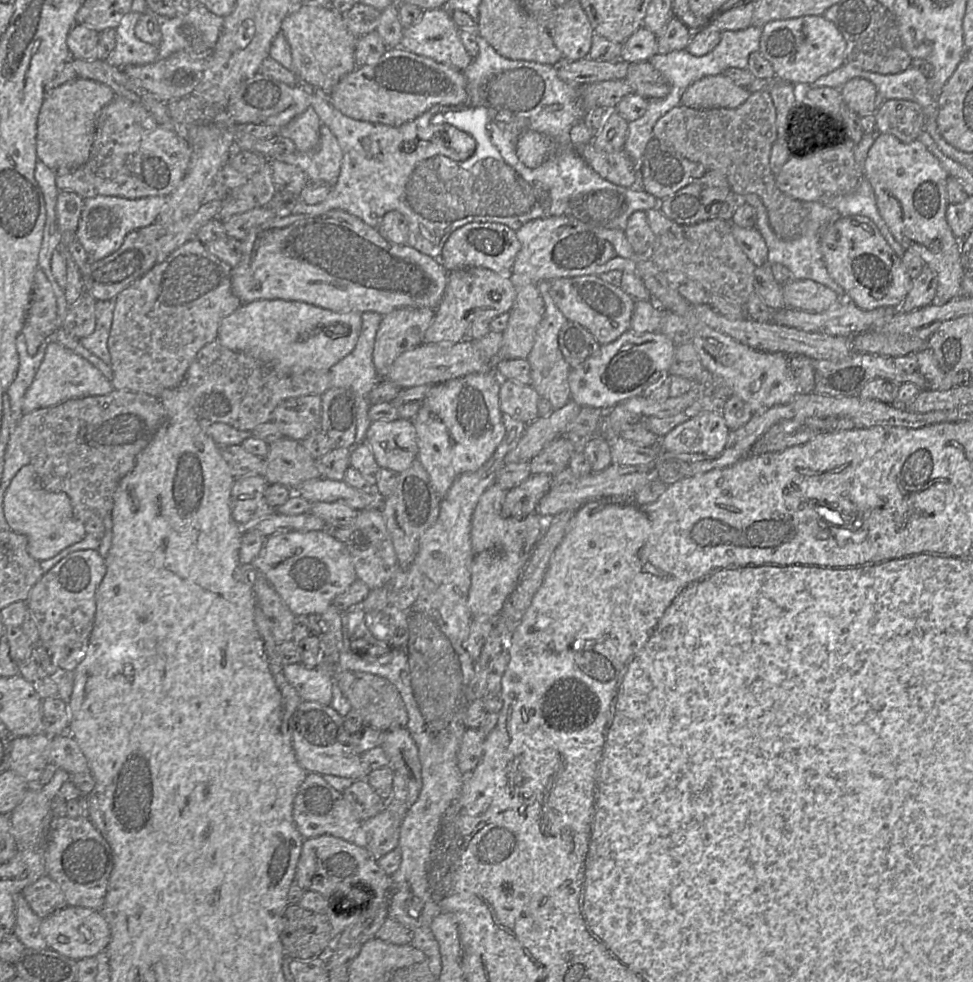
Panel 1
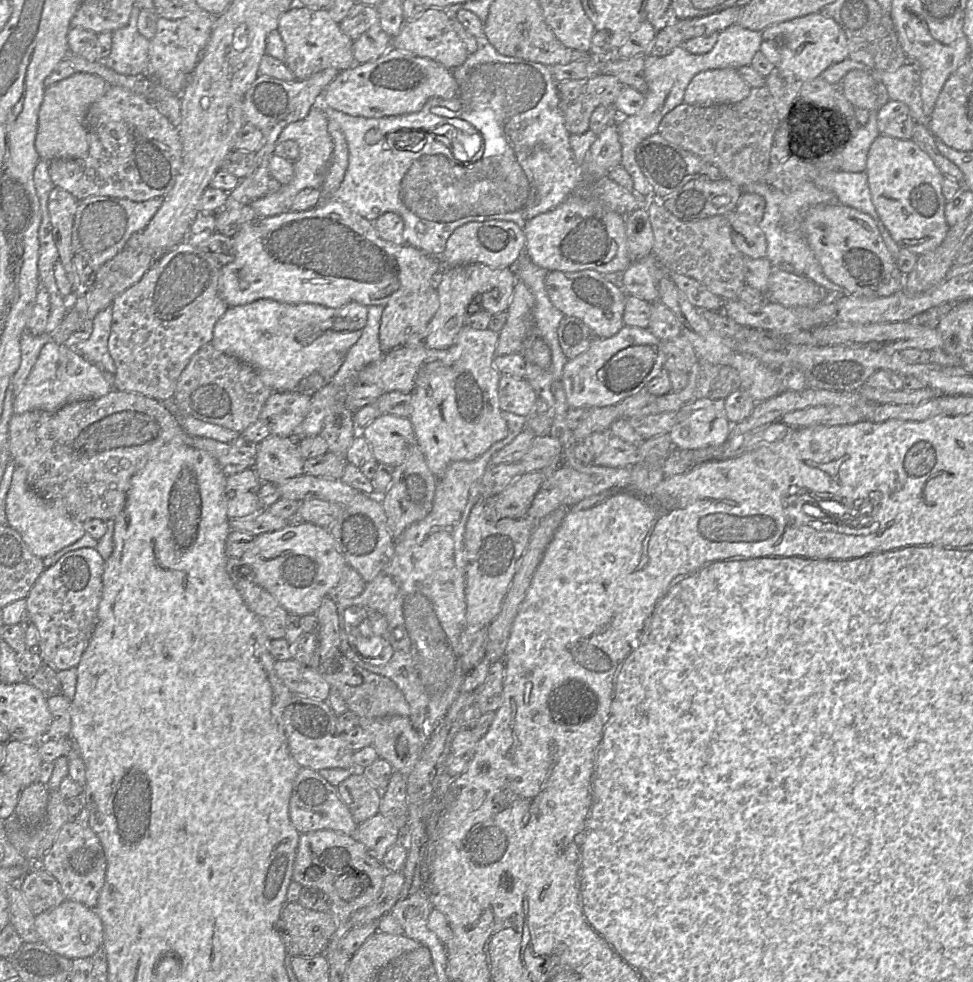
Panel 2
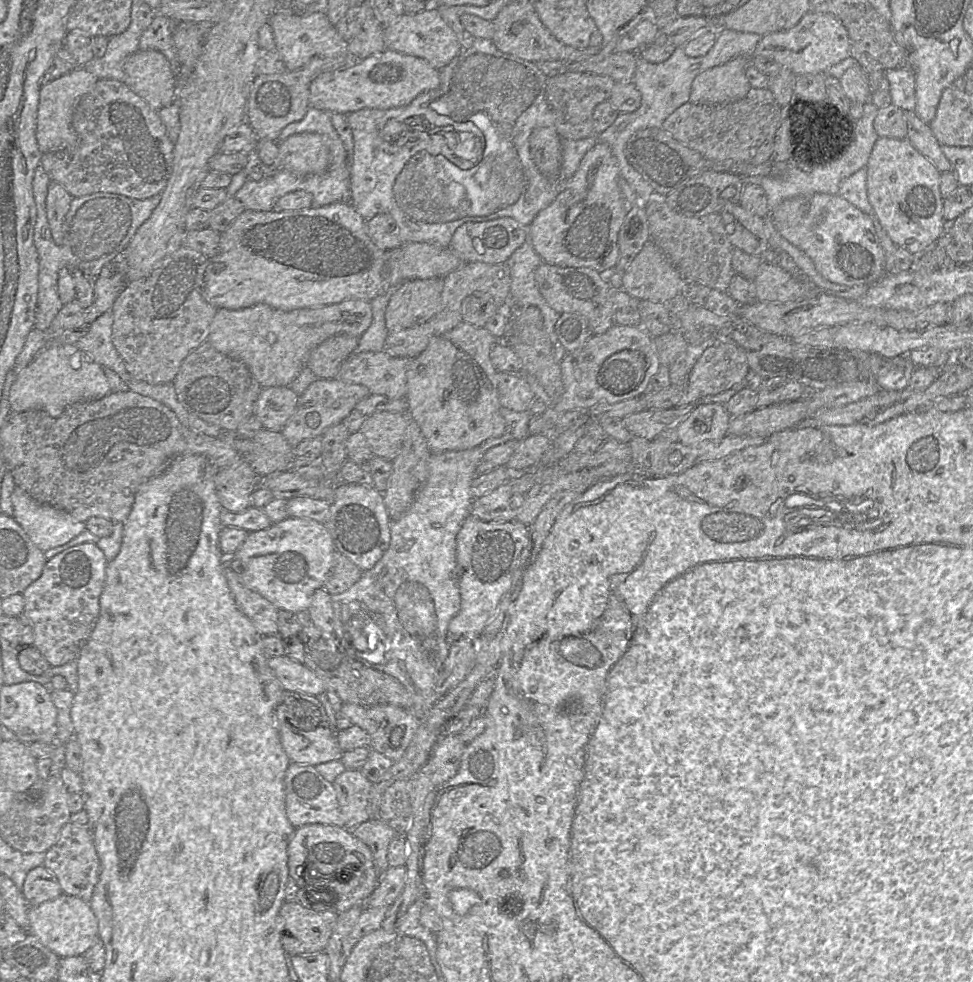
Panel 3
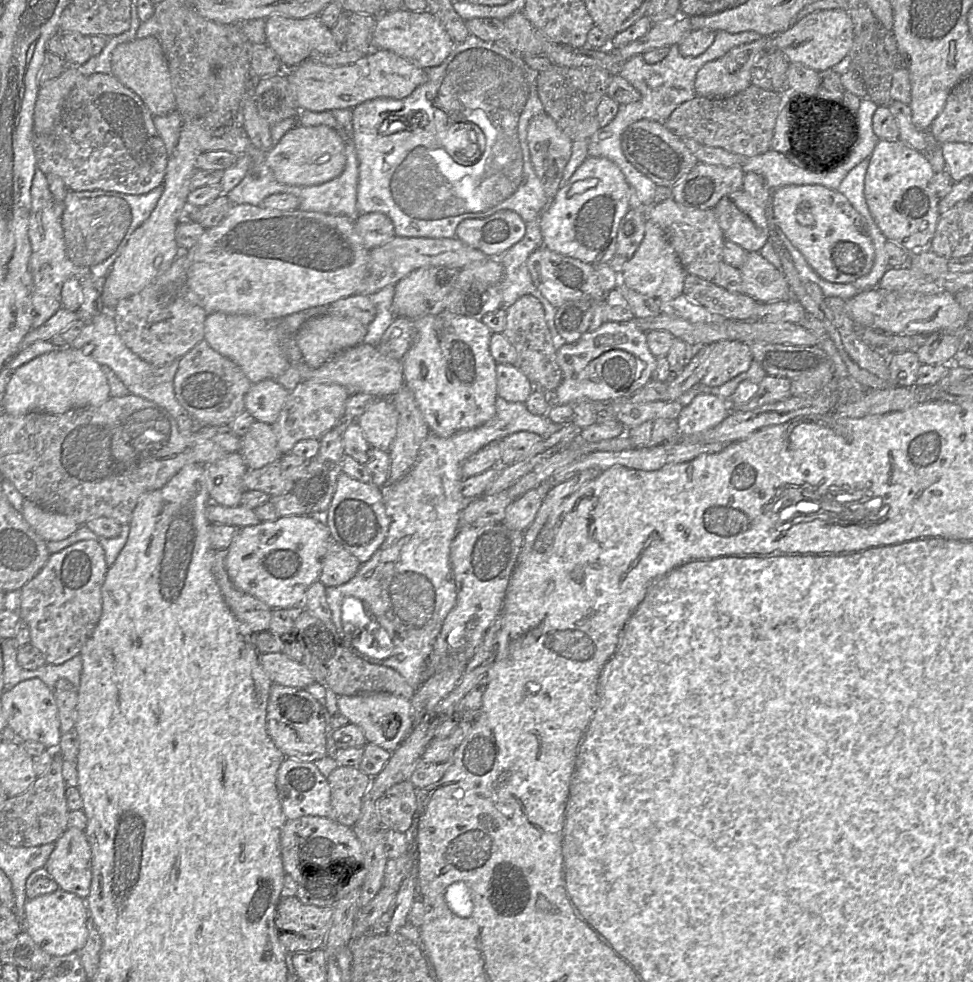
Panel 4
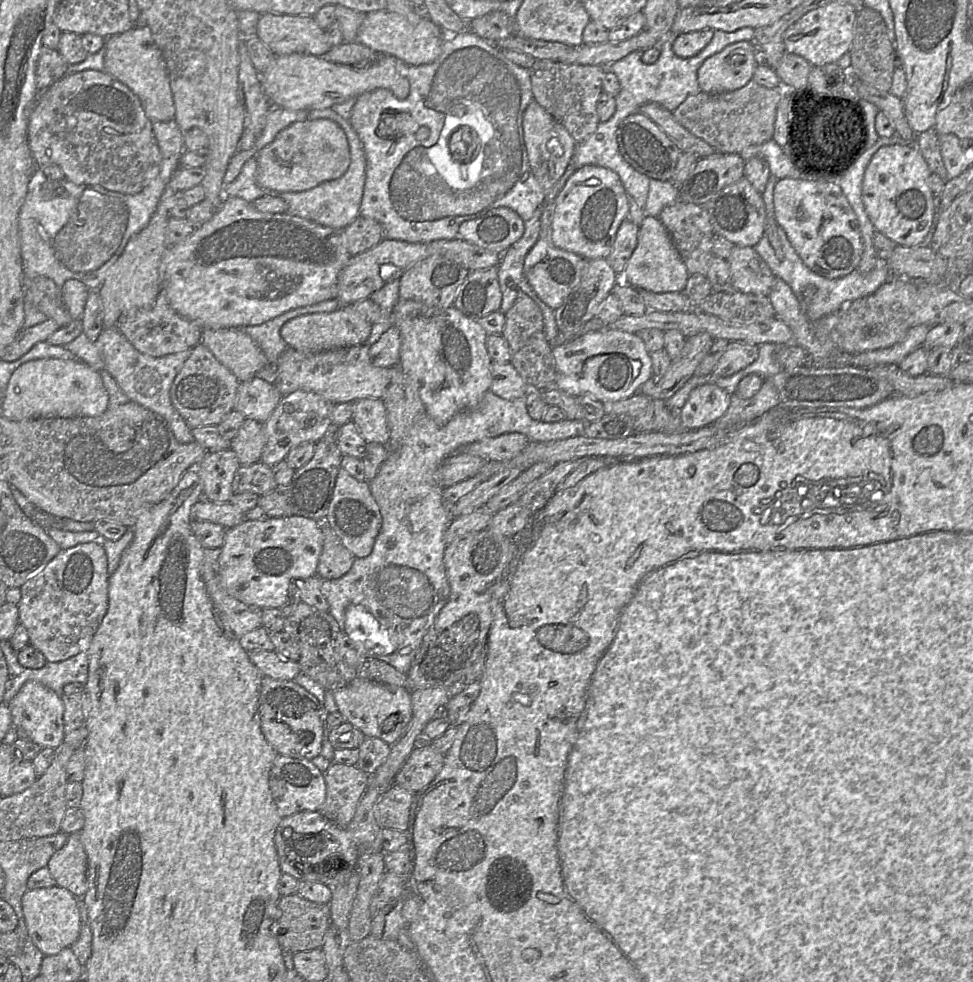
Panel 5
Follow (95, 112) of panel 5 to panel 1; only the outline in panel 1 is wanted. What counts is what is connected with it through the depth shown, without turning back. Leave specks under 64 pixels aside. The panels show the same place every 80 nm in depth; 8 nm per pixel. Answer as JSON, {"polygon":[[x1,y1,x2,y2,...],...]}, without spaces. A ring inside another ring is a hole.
{"polygon":[[116,96,97,116,89,159,72,171,56,175,56,186,59,191,73,192,82,199,96,196,117,196,126,199,168,196,184,178,190,164,191,153,190,144,181,128,177,131,164,129,143,106]]}

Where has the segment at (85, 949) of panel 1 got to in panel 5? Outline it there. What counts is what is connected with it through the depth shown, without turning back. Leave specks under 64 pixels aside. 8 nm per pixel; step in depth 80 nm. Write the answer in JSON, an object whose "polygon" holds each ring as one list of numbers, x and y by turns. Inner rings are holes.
{"polygon":[[55,885,27,890,22,897,22,910,31,941,44,956,56,955,70,948,79,937,81,920,78,898,65,888]]}

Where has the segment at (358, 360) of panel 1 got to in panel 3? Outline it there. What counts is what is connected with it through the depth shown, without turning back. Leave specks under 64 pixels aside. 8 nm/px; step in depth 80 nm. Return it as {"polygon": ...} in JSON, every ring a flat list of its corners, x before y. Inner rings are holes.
{"polygon":[[391,292,377,296,371,301,372,322,368,329,359,337,356,351,358,352,380,352,385,350,388,330,385,325,385,312]]}

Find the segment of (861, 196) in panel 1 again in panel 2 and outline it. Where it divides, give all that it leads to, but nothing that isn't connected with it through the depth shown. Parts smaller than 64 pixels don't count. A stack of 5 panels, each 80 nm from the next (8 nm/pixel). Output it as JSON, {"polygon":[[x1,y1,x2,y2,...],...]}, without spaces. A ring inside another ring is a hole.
{"polygon":[[865,172,820,173,813,183,818,188,833,193,838,203,868,214,874,220,888,251,896,262,900,247,891,238,878,217,871,200,868,178]]}

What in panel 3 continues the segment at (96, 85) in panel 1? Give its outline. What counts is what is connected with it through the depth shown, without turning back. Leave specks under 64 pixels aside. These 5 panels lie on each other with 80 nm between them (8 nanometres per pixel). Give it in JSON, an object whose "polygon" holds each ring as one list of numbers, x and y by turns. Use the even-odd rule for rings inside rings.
{"polygon":[[74,67,69,73,40,88,36,140,42,154,72,148,77,135,72,128,72,115,80,98,88,93,98,78,83,67]]}

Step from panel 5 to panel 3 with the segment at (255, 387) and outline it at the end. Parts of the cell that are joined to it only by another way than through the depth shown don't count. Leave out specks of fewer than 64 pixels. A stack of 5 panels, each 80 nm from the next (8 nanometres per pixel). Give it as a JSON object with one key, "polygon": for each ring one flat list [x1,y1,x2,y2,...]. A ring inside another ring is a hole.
{"polygon":[[264,387,254,406,254,415,265,429,280,432,294,413,298,395,288,387]]}

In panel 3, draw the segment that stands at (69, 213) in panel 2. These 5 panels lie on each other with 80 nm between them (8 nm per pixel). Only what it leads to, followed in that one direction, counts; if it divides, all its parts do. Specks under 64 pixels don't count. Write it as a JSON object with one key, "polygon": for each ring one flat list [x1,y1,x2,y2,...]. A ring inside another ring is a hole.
{"polygon":[[50,181,46,197,46,212,52,238,57,245,63,242,65,216,72,198,60,184]]}

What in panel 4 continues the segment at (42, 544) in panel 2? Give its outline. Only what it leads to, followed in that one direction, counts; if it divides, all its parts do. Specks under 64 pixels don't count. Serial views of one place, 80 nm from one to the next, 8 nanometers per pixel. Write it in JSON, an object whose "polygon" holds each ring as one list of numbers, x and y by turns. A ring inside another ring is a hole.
{"polygon":[[29,500,23,501,21,514,46,543,64,540,79,528,72,518,45,510]]}

